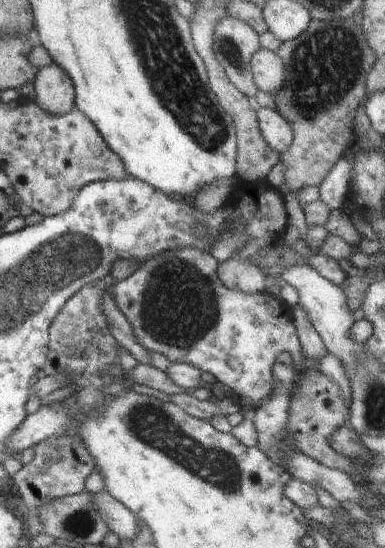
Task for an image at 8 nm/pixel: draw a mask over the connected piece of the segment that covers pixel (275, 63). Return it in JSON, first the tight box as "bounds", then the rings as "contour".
{"bounds":[251,48,285,96],"contour":[[[259,48],[251,56],[251,67],[254,82],[259,90],[272,96],[280,92],[285,68],[277,52]]]}

